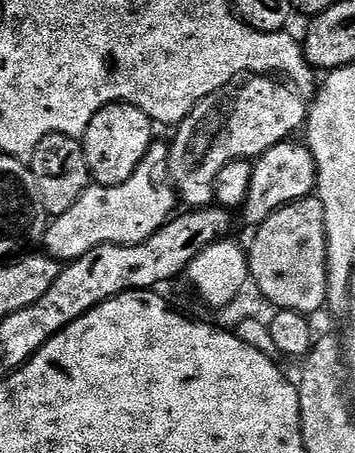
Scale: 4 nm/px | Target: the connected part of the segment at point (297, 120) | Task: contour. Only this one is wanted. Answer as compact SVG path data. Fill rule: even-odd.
M271 75L252 76L235 86L219 88L214 94L202 98L202 102L198 102L198 106L194 106L194 110L190 110L187 118L175 129L176 137L170 140L168 150L168 169L172 175L172 184L176 187L177 197L183 203L185 200L189 209L207 208L213 203L218 173L223 167L230 166L230 162L255 161L266 150L295 137L292 135L307 125L309 101L287 83L284 85L279 82L284 83Z

